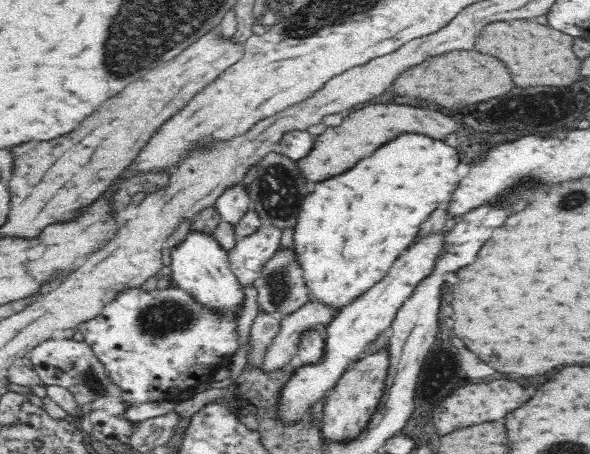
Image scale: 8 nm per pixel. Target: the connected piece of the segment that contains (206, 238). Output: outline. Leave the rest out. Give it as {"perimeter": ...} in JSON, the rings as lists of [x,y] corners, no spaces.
{"perimeter":[[[190,233],[170,250],[167,257],[174,286],[181,288],[197,304],[218,316],[233,316],[233,320],[239,318],[238,314],[242,312],[245,304],[245,288],[232,272],[227,252],[222,250],[216,239],[204,233]]]}

